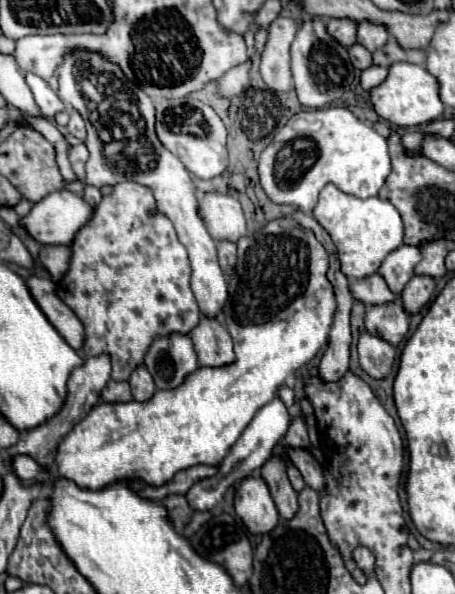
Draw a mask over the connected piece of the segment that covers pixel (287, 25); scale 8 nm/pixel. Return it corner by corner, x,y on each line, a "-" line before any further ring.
278,17
268,27
268,43
262,53
260,73
272,91
292,91
290,45
296,31
296,23
288,17

